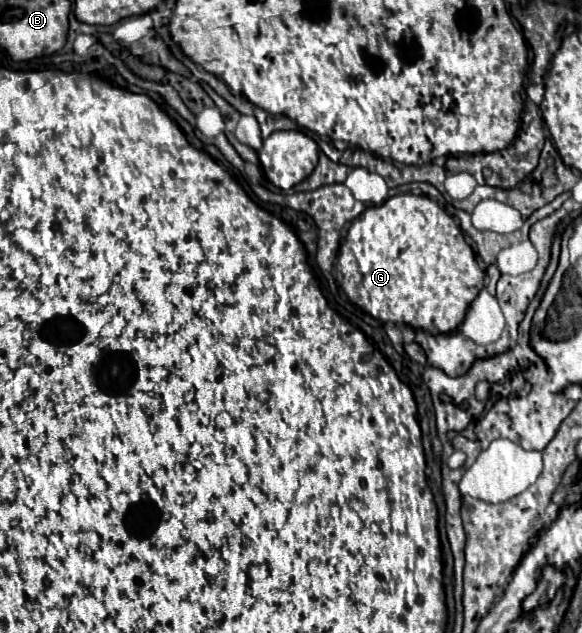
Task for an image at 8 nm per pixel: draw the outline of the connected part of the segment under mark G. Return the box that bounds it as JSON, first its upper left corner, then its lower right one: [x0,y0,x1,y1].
[335,194,485,336]

